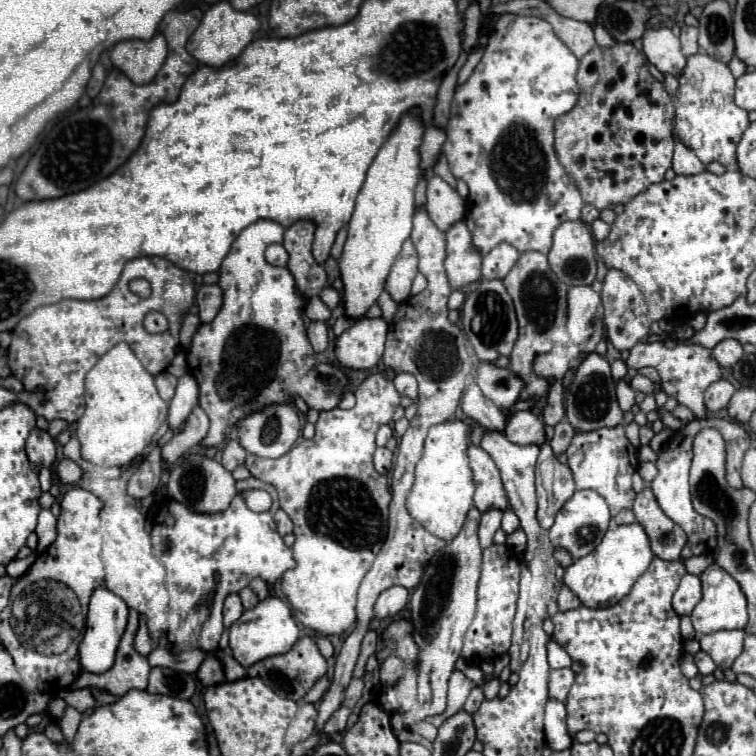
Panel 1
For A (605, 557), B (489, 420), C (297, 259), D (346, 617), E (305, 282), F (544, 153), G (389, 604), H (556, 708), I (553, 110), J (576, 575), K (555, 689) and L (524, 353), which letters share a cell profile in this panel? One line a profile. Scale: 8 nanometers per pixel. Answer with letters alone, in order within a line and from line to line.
A J
B
C E
D
F I
G
H
K
L

